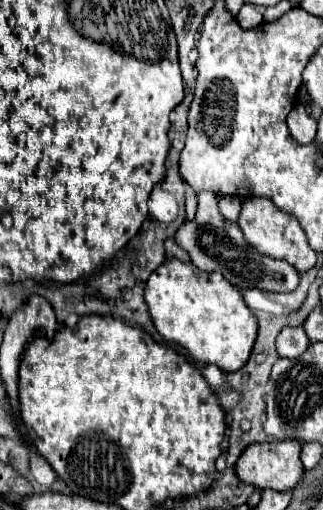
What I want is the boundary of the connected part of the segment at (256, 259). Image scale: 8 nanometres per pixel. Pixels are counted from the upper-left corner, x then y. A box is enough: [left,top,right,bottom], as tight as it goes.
[177,192,299,292]

